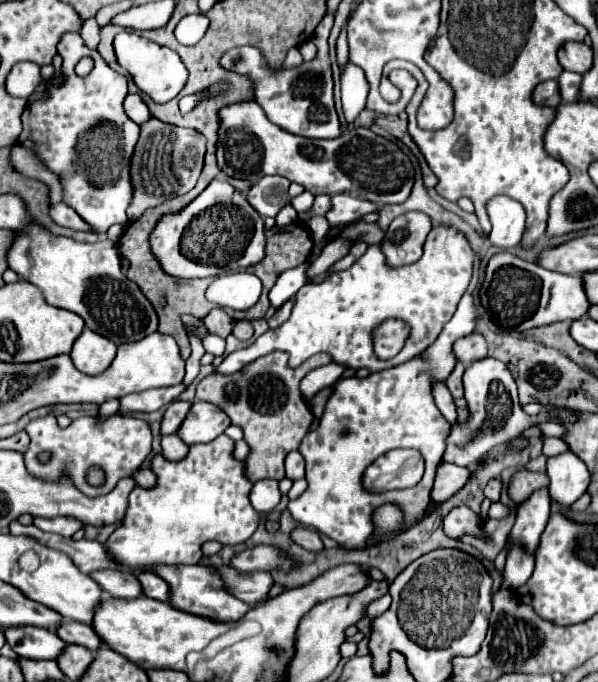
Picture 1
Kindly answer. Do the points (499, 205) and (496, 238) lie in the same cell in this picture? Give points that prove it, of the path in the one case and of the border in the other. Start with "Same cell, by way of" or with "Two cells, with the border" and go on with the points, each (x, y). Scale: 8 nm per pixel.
Same cell, by way of (499, 222)

